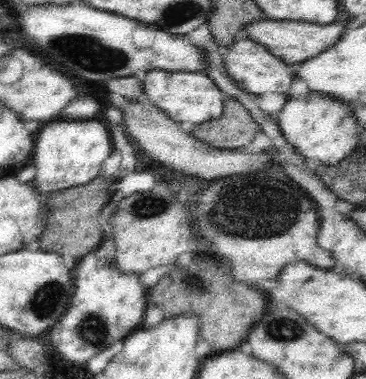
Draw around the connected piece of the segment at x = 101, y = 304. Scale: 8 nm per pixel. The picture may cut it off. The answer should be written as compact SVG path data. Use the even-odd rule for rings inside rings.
M128 173L116 183L112 183L112 191L106 205L96 213L96 221L100 229L104 231L102 243L88 255L76 261L72 269L72 285L74 293L68 303L68 309L64 315L48 329L48 345L54 355L60 353L60 357L68 363L86 363L90 357L94 357L98 351L106 349L106 345L112 345L116 341L122 341L130 333L142 327L144 313L148 309L146 293L148 289L140 283L140 277L134 273L120 273L114 263L114 241L110 235L110 217L116 211L116 205L120 199L132 195L132 193L146 193L156 185L152 173Z

